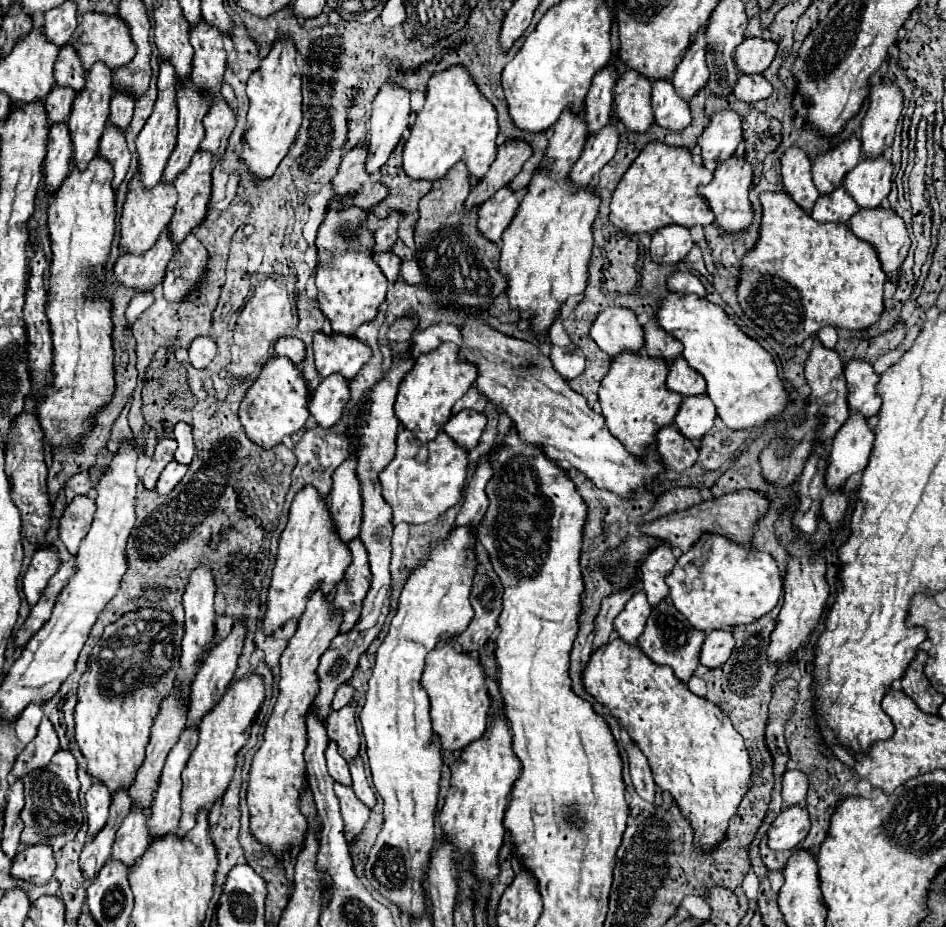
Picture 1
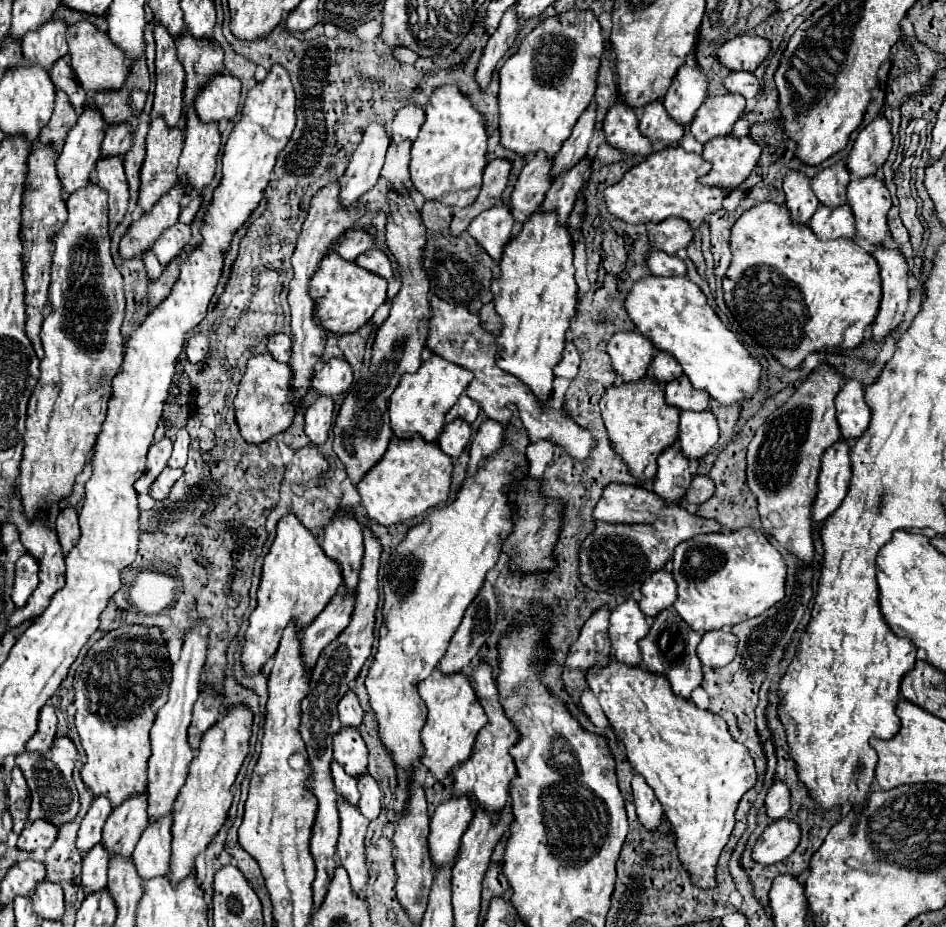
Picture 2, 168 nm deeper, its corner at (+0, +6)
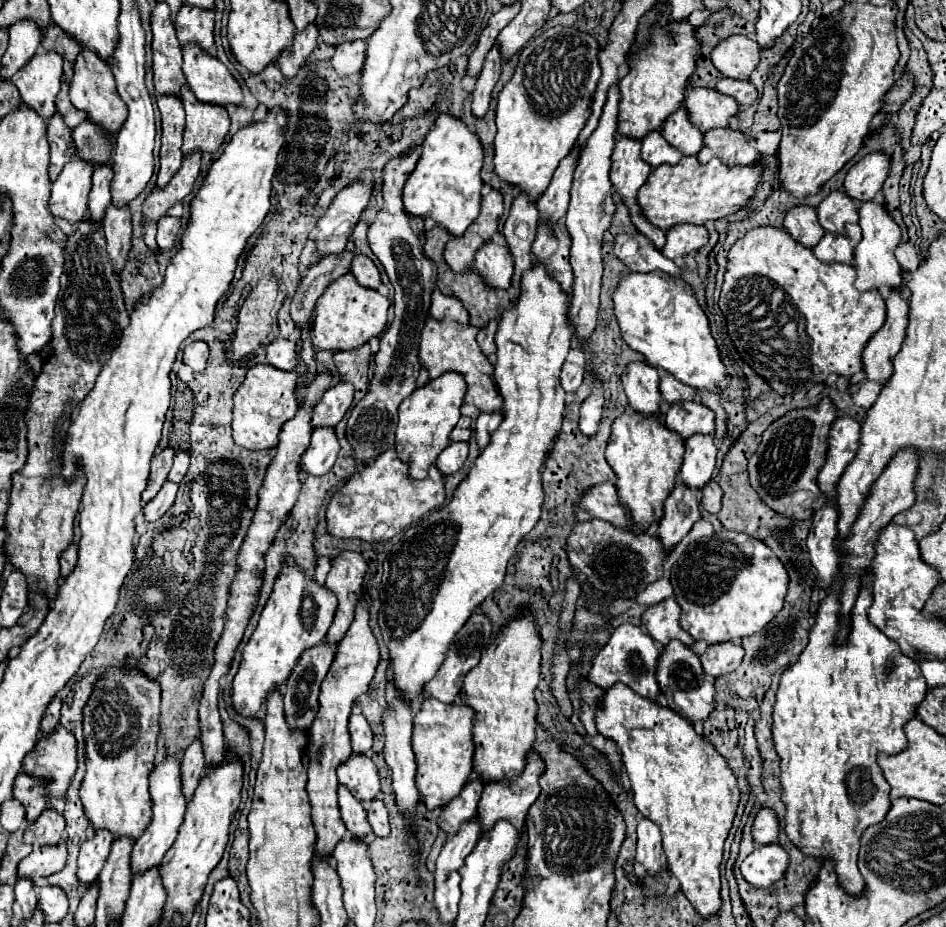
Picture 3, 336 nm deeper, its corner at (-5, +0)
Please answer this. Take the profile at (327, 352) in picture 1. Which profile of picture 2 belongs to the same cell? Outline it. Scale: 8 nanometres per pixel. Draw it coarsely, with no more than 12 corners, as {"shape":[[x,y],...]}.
{"shape":[[346,358],[328,360],[312,378],[320,394],[340,396],[352,384]]}

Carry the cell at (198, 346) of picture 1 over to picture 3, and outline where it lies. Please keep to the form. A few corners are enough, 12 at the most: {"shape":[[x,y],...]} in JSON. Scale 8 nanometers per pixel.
{"shape":[[191,342],[183,350],[183,364],[195,372],[207,366],[209,346]]}

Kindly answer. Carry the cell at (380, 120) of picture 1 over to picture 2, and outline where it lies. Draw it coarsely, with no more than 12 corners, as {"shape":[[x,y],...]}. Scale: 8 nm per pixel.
{"shape":[[368,124],[344,176],[340,198],[354,204],[380,178],[390,136]]}

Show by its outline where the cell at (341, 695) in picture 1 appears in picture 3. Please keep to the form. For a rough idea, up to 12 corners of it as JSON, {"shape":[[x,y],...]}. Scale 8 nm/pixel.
{"shape":[[361,714],[349,716],[351,748],[371,750],[373,732]]}

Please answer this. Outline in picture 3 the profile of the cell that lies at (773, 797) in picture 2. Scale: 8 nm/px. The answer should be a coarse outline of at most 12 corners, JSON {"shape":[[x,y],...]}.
{"shape":[[761,808],[751,826],[755,844],[777,842],[779,820]]}

